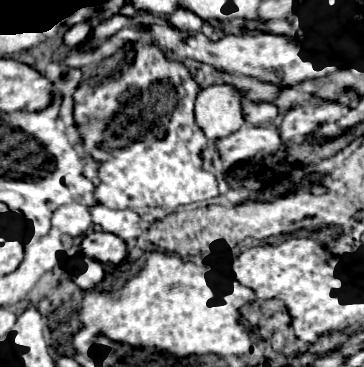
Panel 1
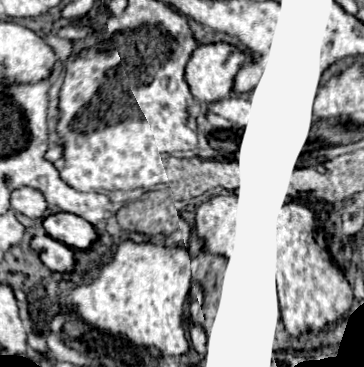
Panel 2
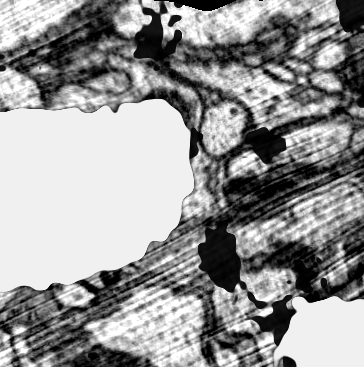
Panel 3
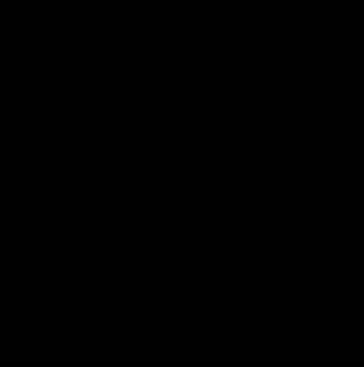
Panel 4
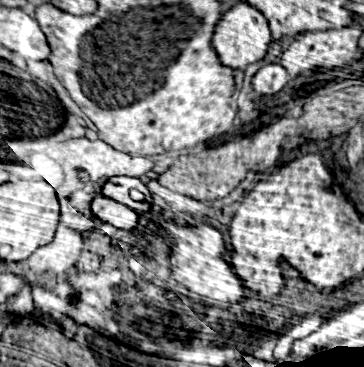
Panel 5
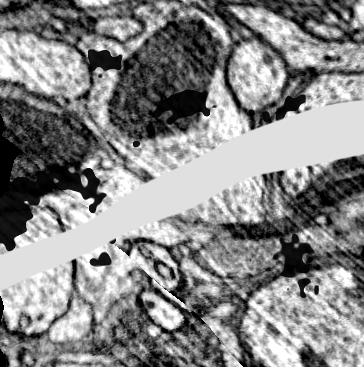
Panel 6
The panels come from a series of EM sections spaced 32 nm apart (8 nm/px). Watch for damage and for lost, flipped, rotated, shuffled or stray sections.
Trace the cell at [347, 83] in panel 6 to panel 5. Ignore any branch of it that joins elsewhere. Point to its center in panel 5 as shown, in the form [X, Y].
[313, 51]

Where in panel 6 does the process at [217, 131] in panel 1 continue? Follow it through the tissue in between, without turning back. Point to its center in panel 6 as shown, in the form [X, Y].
[258, 77]

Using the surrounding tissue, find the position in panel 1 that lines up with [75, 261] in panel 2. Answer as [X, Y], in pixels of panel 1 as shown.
[108, 279]

